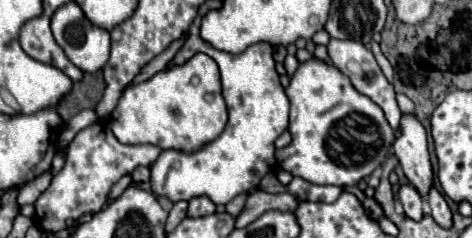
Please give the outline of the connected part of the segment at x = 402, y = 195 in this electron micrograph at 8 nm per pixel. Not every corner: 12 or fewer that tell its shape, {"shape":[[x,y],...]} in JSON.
{"shape":[[412,185],[400,187],[398,199],[408,219],[420,221],[424,199]]}

